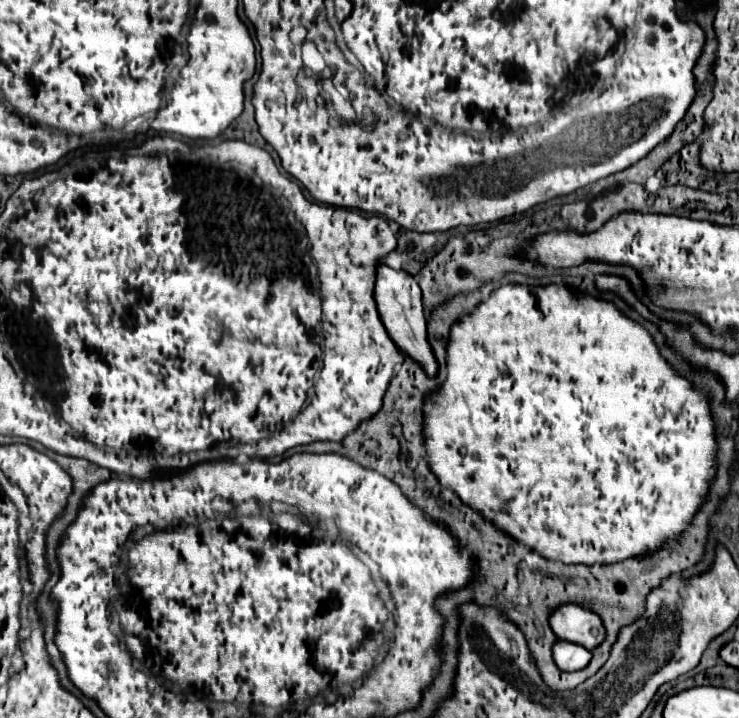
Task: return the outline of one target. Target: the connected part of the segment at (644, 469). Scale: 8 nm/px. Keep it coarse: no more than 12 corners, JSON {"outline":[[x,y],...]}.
{"outline":[[613,302],[451,326],[427,466],[563,564],[647,558],[711,396]]}

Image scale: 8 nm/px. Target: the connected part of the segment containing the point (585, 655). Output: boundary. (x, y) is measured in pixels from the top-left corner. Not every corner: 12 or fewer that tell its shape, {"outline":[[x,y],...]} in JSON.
{"outline":[[557,640],[555,664],[567,672],[591,662],[591,652],[579,644]]}

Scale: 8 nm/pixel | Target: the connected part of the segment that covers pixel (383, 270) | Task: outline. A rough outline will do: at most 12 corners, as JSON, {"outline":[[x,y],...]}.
{"outline":[[379,264],[375,300],[395,344],[429,376],[421,288],[407,272]]}

